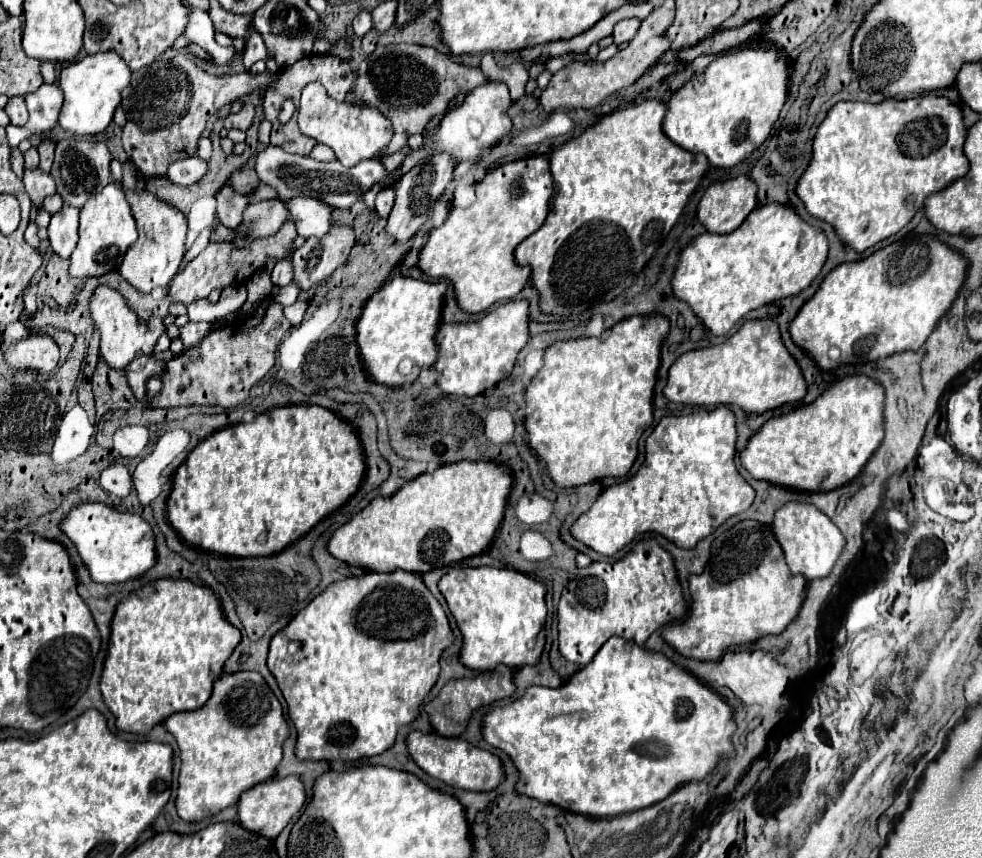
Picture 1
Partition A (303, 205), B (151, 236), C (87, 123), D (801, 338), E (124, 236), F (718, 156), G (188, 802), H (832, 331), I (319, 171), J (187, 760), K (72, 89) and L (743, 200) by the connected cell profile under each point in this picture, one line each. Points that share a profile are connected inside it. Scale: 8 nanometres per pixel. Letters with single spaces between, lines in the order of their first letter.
A
B
C K
D H
E
F
G J
I
L

